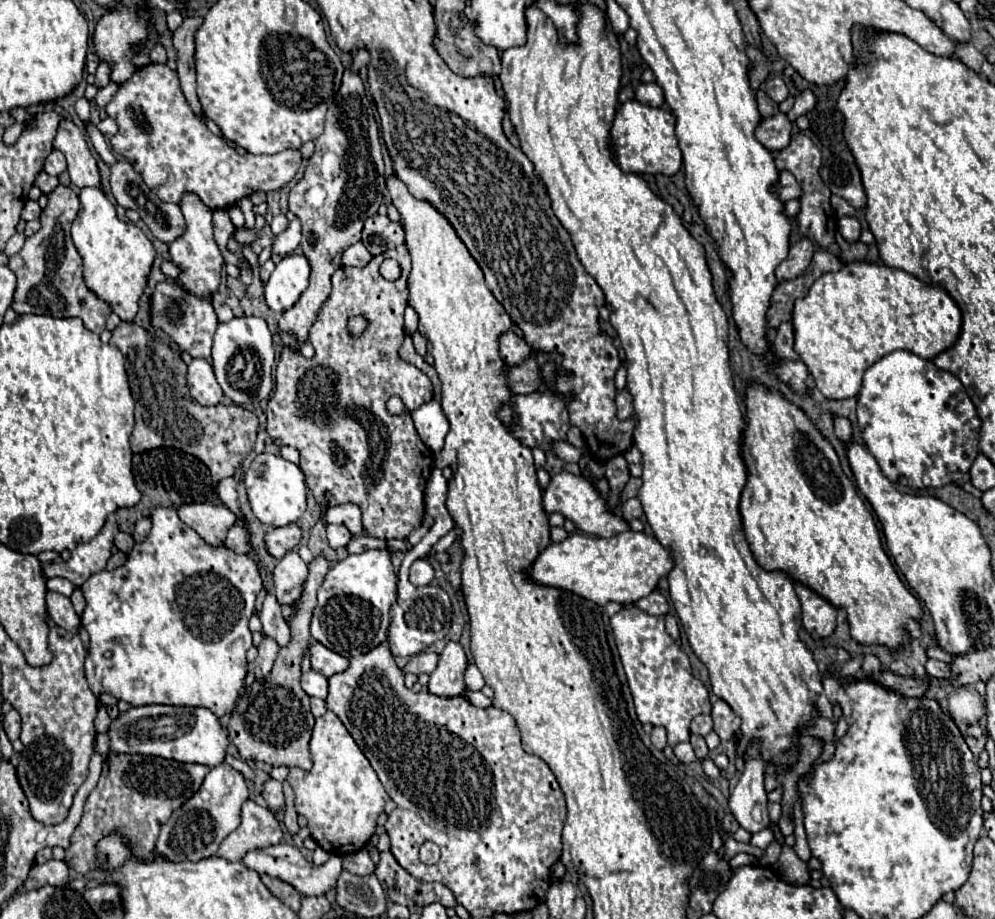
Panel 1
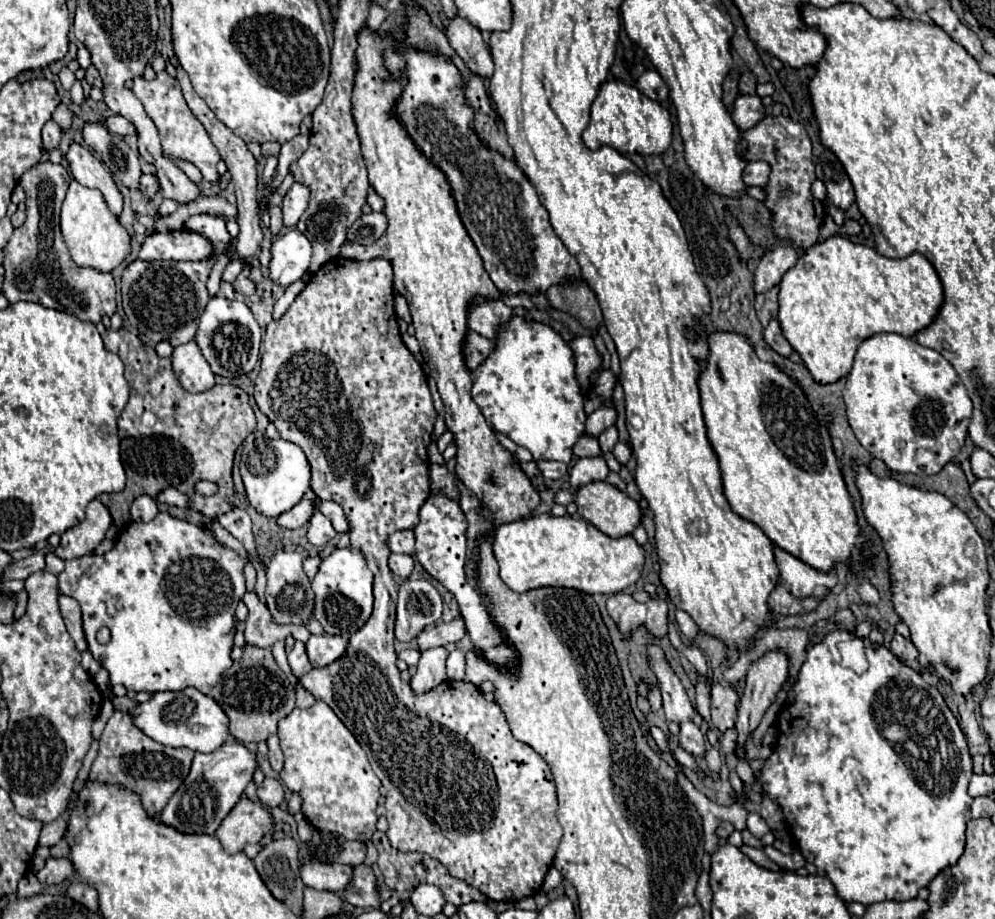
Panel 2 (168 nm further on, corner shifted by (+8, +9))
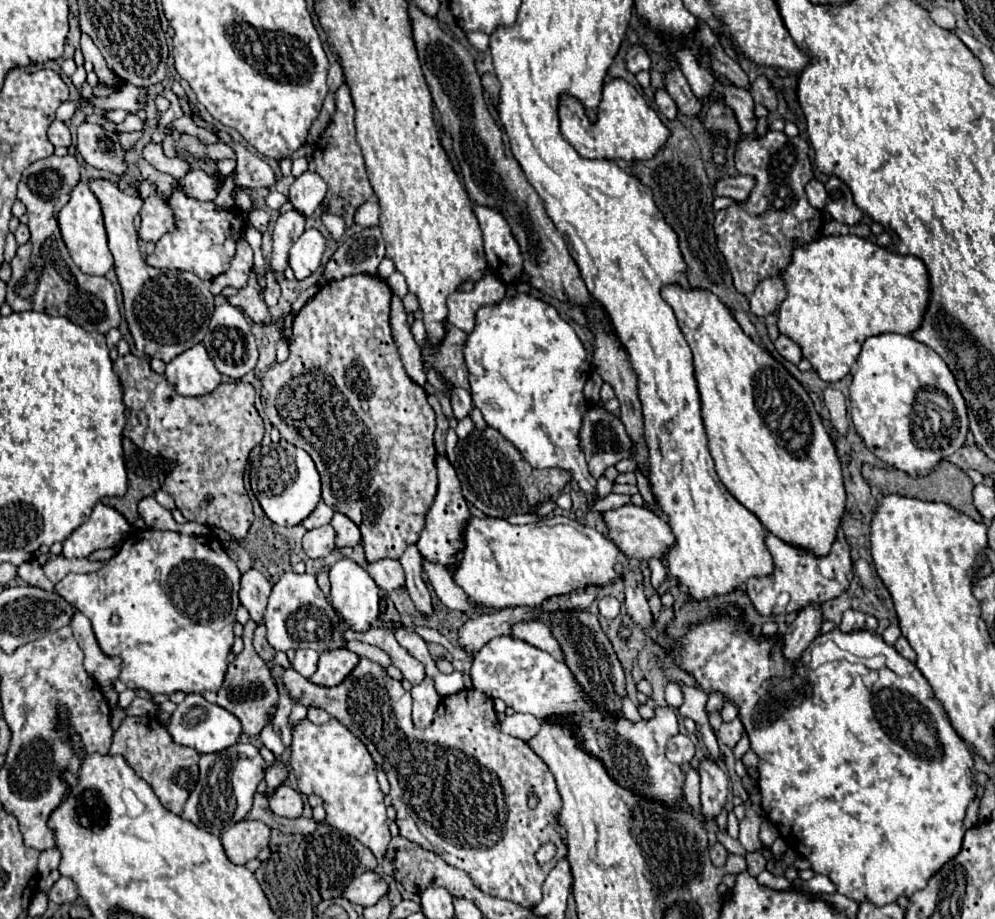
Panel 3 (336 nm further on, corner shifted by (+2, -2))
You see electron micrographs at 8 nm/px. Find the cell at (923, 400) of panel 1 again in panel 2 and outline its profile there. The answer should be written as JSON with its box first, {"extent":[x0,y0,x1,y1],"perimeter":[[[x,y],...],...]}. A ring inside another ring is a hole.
{"extent":[843,333,971,475],"perimeter":[[[879,333],[879,335],[873,335],[869,339],[865,339],[861,343],[861,347],[857,349],[857,355],[855,355],[855,361],[853,361],[853,369],[851,369],[851,373],[847,377],[847,383],[845,383],[845,389],[843,389],[843,399],[845,399],[849,425],[851,425],[853,433],[855,433],[855,437],[859,439],[859,443],[875,459],[881,459],[887,465],[887,469],[891,469],[891,471],[915,473],[915,475],[937,475],[943,469],[943,465],[947,465],[961,451],[961,447],[963,447],[963,443],[967,439],[967,429],[969,429],[969,421],[971,421],[971,399],[967,395],[965,385],[961,383],[961,379],[955,373],[953,365],[941,353],[937,353],[933,349],[927,349],[927,347],[921,347],[911,337],[903,337],[903,335],[897,335],[897,333]]]}

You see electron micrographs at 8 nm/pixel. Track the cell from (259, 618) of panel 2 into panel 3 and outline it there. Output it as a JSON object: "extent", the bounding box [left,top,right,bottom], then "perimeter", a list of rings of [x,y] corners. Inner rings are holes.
{"extent":[239,568,273,622],"perimeter":[[[249,568],[247,572],[241,574],[239,600],[249,610],[251,618],[255,622],[263,622],[271,588],[273,588],[271,582],[259,570],[255,570],[255,568]]]}

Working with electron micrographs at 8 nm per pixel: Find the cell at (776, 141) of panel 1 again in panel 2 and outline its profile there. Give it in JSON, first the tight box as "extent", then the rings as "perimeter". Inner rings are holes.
{"extent":[733,95,765,129],"perimeter":[[[739,95],[733,107],[733,121],[739,129],[753,129],[765,117],[765,107],[757,95]]]}

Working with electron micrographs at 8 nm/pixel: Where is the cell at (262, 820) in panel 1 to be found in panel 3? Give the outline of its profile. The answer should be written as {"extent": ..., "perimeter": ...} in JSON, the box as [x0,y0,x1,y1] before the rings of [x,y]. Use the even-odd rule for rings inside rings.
{"extent":[221,820,271,864],"perimeter":[[[241,820],[221,834],[221,844],[233,864],[245,864],[269,844],[271,830],[259,820]]]}

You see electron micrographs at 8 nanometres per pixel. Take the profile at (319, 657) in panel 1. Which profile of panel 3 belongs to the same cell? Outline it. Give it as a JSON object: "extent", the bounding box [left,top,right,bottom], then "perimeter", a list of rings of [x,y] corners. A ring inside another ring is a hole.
{"extent":[309,650,359,686],"perimeter":[[[351,650],[323,652],[319,658],[319,668],[309,680],[319,686],[337,686],[357,666],[357,660],[359,656]]]}

